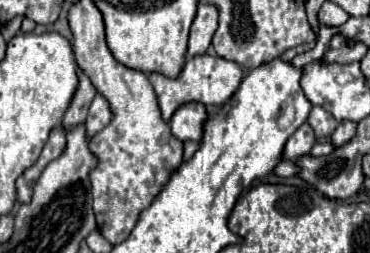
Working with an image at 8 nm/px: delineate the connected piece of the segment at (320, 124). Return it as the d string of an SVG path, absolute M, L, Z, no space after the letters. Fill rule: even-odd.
M313 107L307 123L313 127L315 137L329 137L335 131L335 127L339 125L339 121L329 111L325 111L323 107Z

